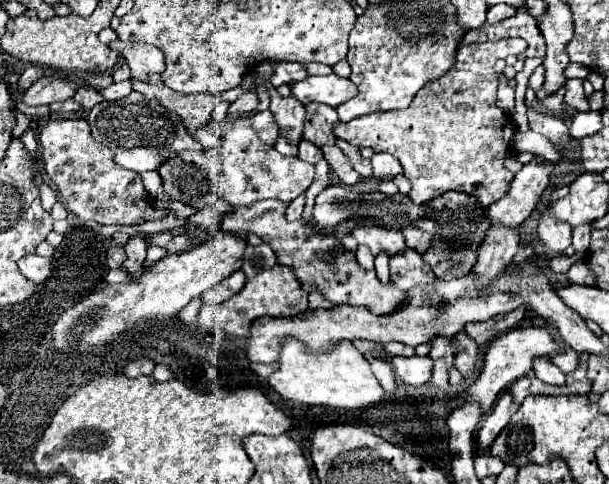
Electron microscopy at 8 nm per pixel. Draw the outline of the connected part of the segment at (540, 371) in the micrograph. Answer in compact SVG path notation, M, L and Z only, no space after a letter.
M536 357L534 373L540 381L546 381L550 385L564 385L564 381L566 381L564 373L548 357Z

